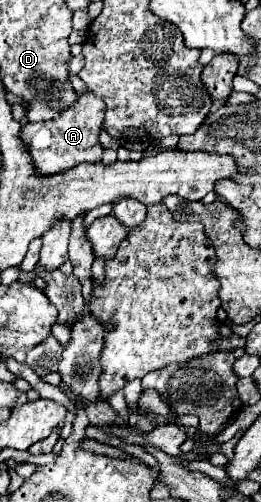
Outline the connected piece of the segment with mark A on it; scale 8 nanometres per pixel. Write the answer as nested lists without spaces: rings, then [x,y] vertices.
[[[87,92],[79,94],[77,106],[71,106],[71,110],[65,110],[65,114],[61,114],[59,118],[51,122],[25,124],[21,128],[19,138],[23,140],[37,174],[51,176],[75,168],[81,162],[91,162],[91,164],[101,162],[103,146],[99,142],[99,132],[103,118],[105,118],[105,102],[101,102],[101,98],[97,98],[93,92]]]

